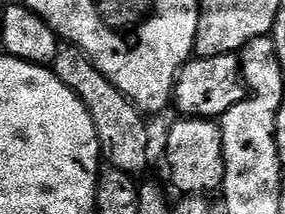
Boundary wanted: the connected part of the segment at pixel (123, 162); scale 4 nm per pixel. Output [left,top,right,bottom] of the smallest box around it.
[50,46,148,177]

